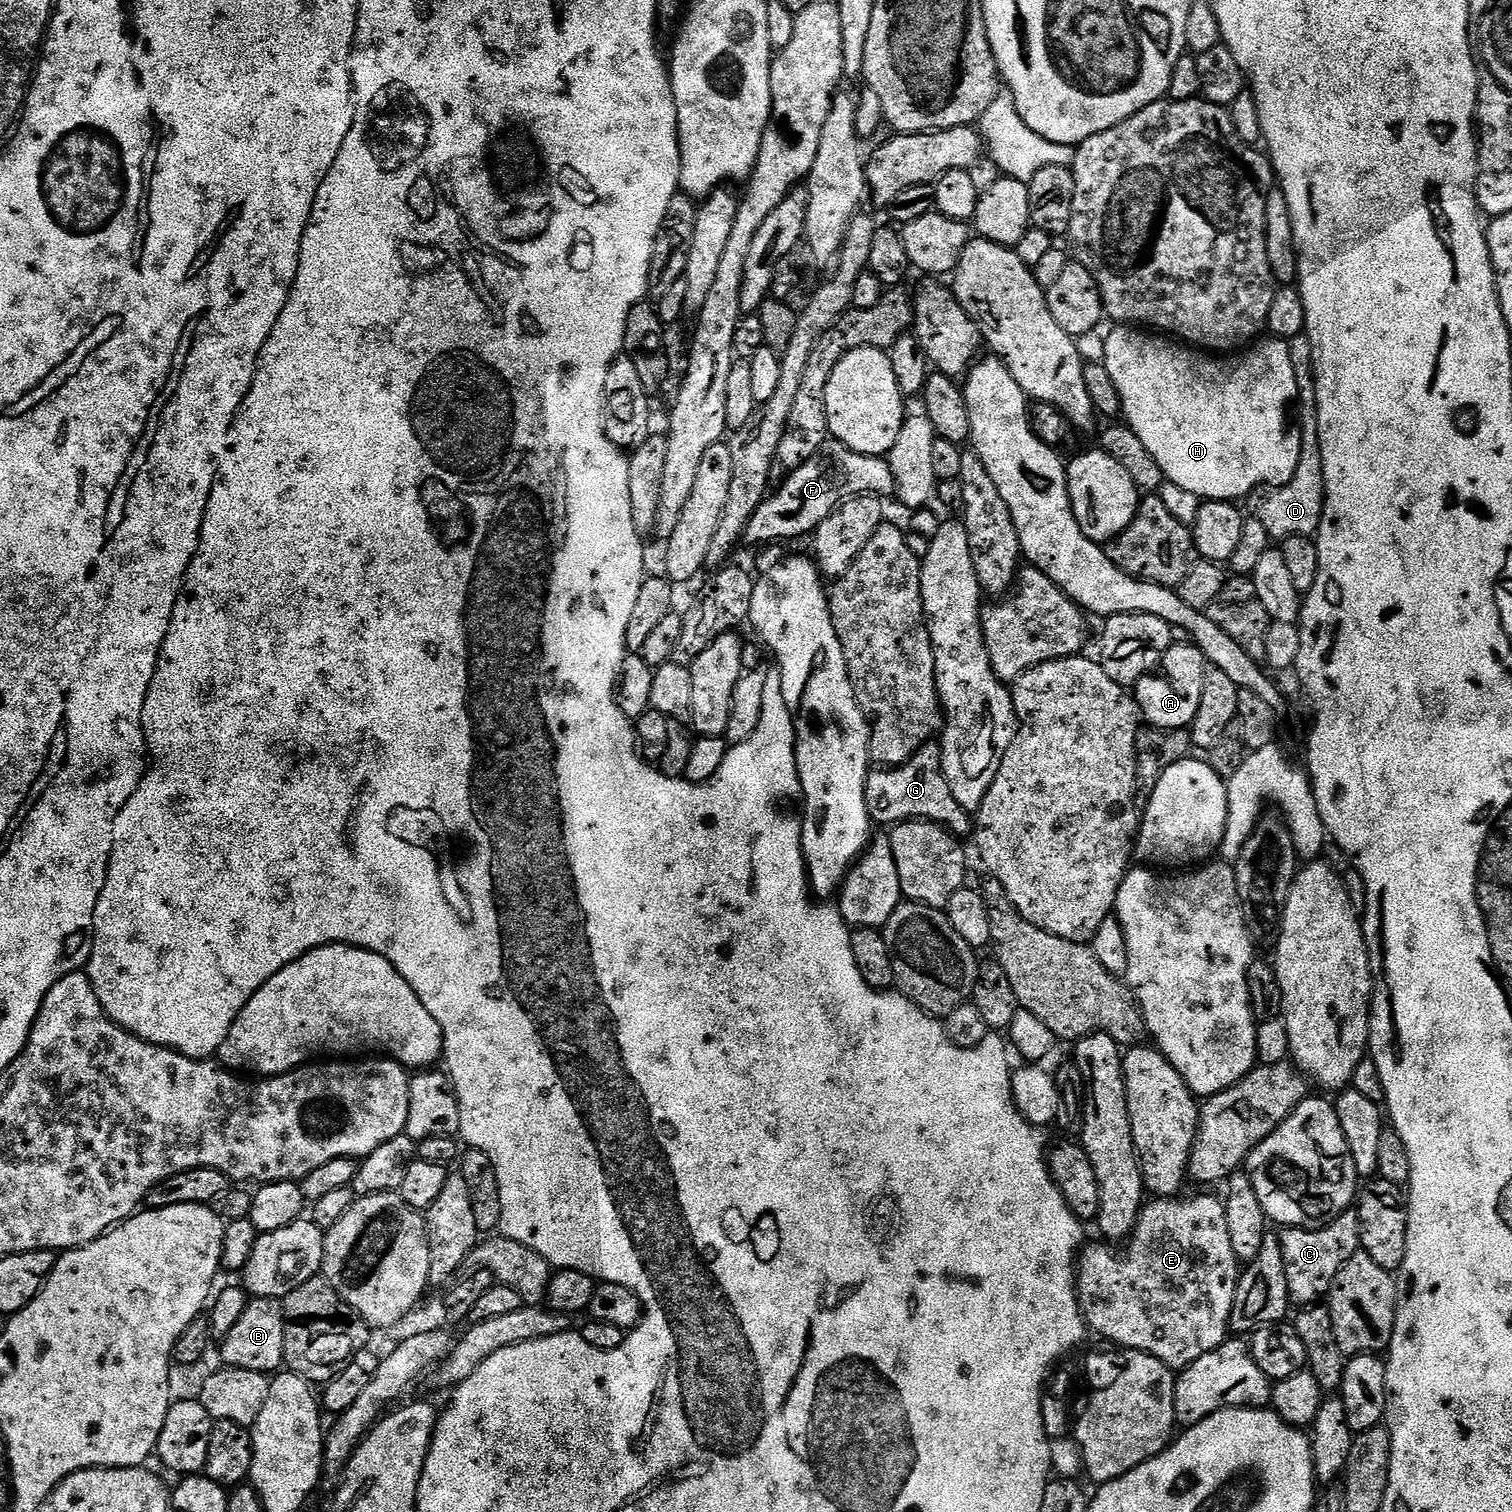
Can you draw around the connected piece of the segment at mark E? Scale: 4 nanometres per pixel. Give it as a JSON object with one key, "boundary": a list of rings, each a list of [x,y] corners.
{"boundary":[[[1192,1196],[1189,1200],[1181,1198],[1156,1198],[1145,1203],[1144,1209],[1140,1211],[1138,1222],[1134,1226],[1131,1236],[1126,1241],[1126,1246],[1121,1252],[1115,1252],[1115,1247],[1107,1243],[1089,1243],[1087,1247],[1079,1253],[1076,1265],[1076,1294],[1080,1298],[1080,1312],[1084,1316],[1084,1323],[1089,1329],[1092,1328],[1100,1336],[1105,1336],[1108,1340],[1113,1340],[1113,1345],[1124,1350],[1133,1352],[1145,1352],[1154,1358],[1158,1358],[1167,1368],[1179,1370],[1189,1368],[1202,1354],[1210,1354],[1219,1344],[1224,1343],[1230,1336],[1230,1325],[1232,1323],[1232,1307],[1234,1306],[1234,1294],[1240,1281],[1242,1271],[1241,1261],[1234,1254],[1234,1249],[1230,1244],[1229,1227],[1226,1226],[1225,1201],[1216,1196]]]}

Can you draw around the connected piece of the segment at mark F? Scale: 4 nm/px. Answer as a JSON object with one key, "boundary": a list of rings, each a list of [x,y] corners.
{"boundary":[[[829,438],[815,456],[789,472],[777,488],[780,489],[777,492],[775,489],[761,502],[758,510],[754,510],[744,531],[744,540],[747,543],[772,546],[777,542],[784,542],[780,540],[796,540],[799,536],[811,537],[816,527],[826,522],[832,511],[846,500],[869,494],[881,498],[888,498],[888,495],[891,497],[896,490],[896,479],[885,457],[852,452],[844,444]]]}

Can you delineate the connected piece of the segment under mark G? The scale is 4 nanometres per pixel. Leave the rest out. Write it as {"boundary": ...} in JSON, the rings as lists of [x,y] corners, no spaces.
{"boundary":[[[936,742],[924,744],[904,764],[897,768],[877,767],[866,778],[866,806],[868,815],[877,825],[895,826],[903,820],[933,820],[947,828],[957,838],[971,837],[974,832],[973,817],[950,794],[946,774],[942,770],[942,754]]]}

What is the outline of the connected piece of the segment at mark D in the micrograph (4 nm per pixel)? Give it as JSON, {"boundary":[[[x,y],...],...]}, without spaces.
{"boundary":[[[1307,335],[1296,336],[1290,342],[1290,360],[1294,362],[1294,378],[1298,378],[1296,399],[1300,408],[1300,457],[1298,470],[1290,482],[1279,485],[1260,504],[1258,518],[1262,526],[1272,535],[1273,541],[1283,542],[1295,536],[1315,537],[1324,517],[1324,467],[1322,446],[1318,438],[1318,402],[1316,401],[1316,379],[1314,378],[1314,354]]]}

